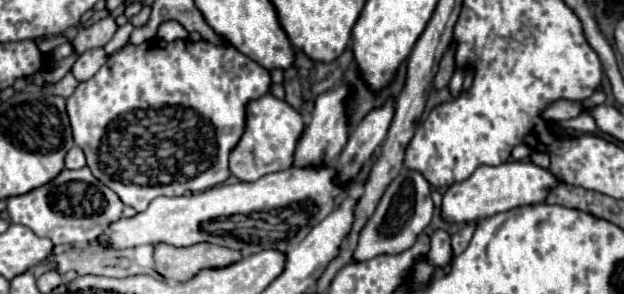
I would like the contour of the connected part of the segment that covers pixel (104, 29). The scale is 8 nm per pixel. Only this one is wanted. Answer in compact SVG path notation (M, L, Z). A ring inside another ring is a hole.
M108 16L108 18L102 18L90 26L80 26L78 28L78 34L76 38L72 40L76 52L84 54L86 50L90 48L102 48L108 44L108 40L114 36L116 32L116 22L114 22L114 16Z

